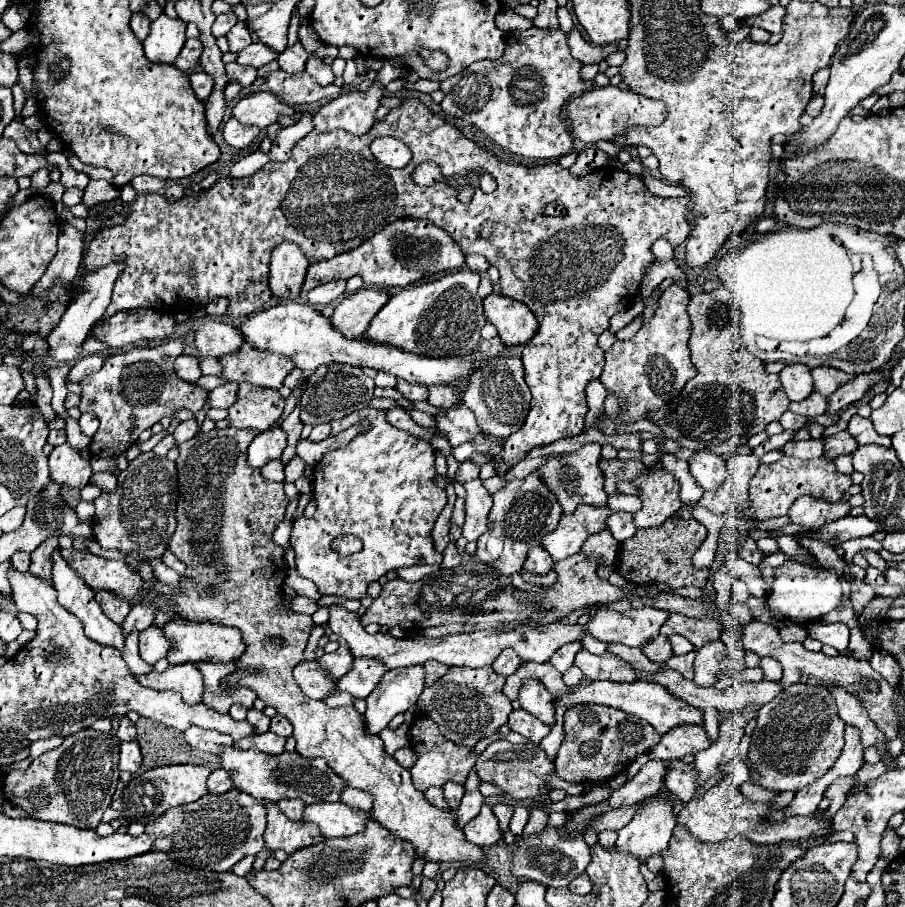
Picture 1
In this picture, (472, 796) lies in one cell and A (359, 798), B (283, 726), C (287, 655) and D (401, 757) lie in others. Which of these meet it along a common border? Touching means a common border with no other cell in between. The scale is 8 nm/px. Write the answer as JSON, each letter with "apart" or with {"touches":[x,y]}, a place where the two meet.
{"A":"apart","B":"apart","C":{"touches":[457,820]},"D":"apart"}

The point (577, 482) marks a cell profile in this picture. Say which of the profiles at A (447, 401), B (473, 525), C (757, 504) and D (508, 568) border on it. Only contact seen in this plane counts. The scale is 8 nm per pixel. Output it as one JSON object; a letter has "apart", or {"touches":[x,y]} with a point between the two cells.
{"A":"apart","B":"apart","C":"apart","D":{"touches":[547,484]}}

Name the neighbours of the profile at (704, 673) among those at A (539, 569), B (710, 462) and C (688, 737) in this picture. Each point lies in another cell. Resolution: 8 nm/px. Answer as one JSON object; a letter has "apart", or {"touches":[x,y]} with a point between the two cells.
{"A":"apart","B":"apart","C":"apart"}

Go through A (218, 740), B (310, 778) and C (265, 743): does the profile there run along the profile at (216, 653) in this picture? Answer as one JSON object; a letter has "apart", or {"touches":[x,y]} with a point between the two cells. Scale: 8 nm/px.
{"A":"apart","B":"apart","C":"apart"}

